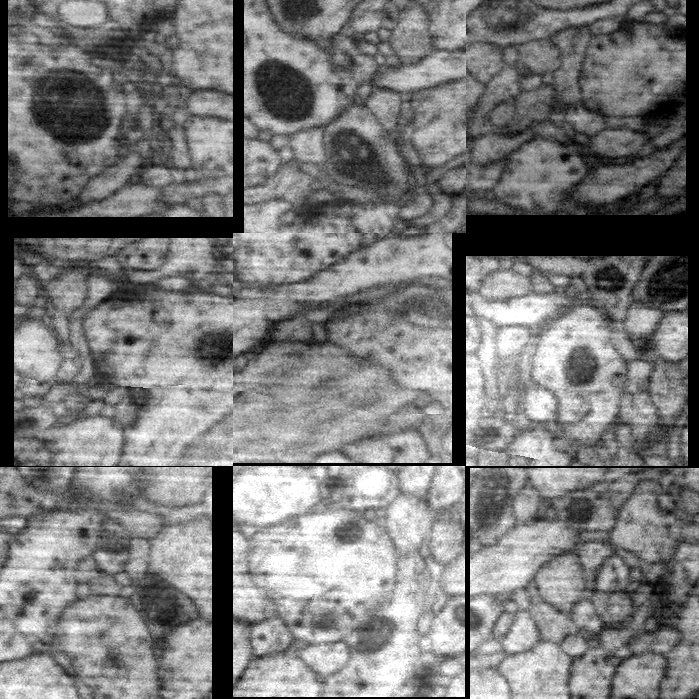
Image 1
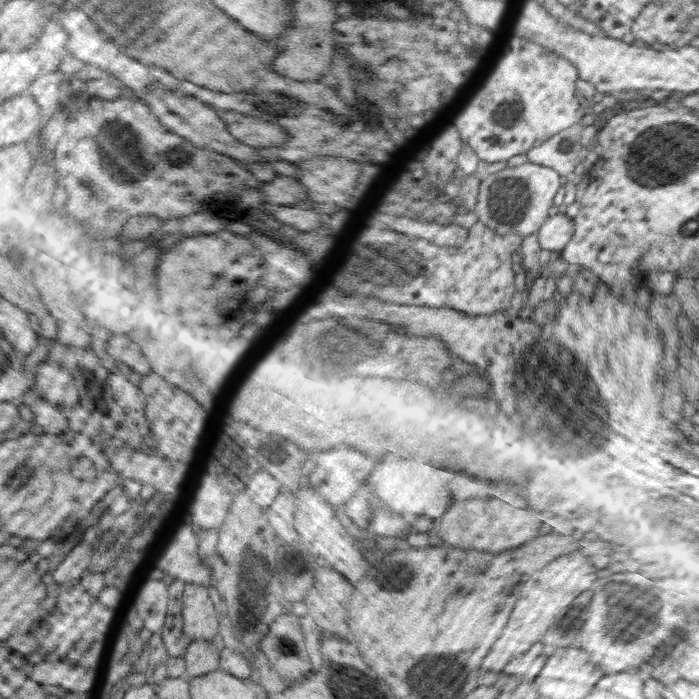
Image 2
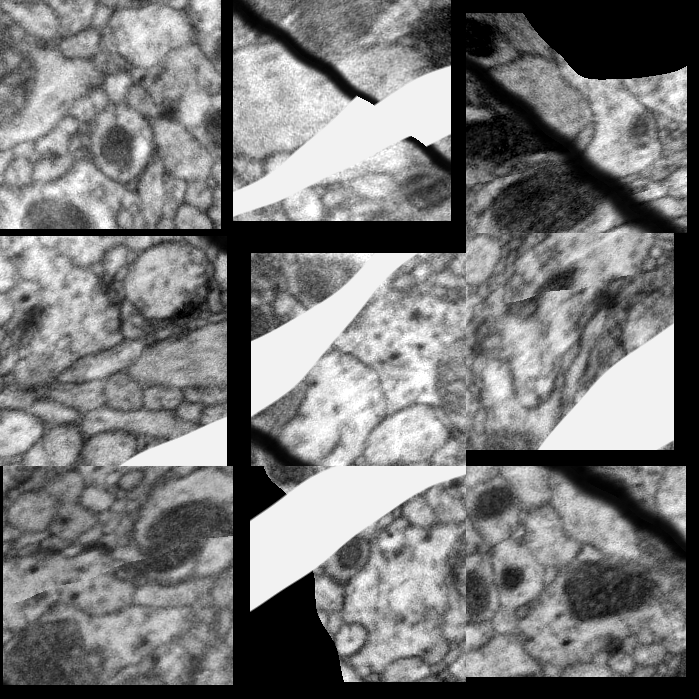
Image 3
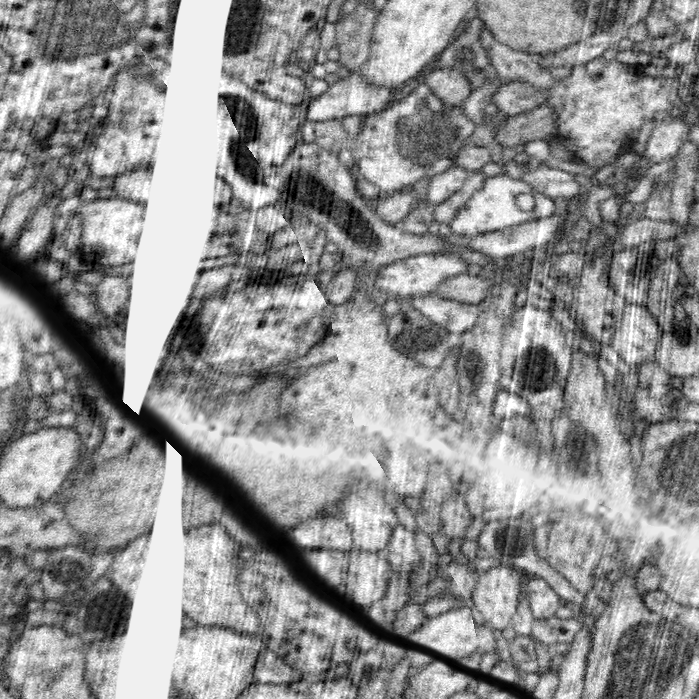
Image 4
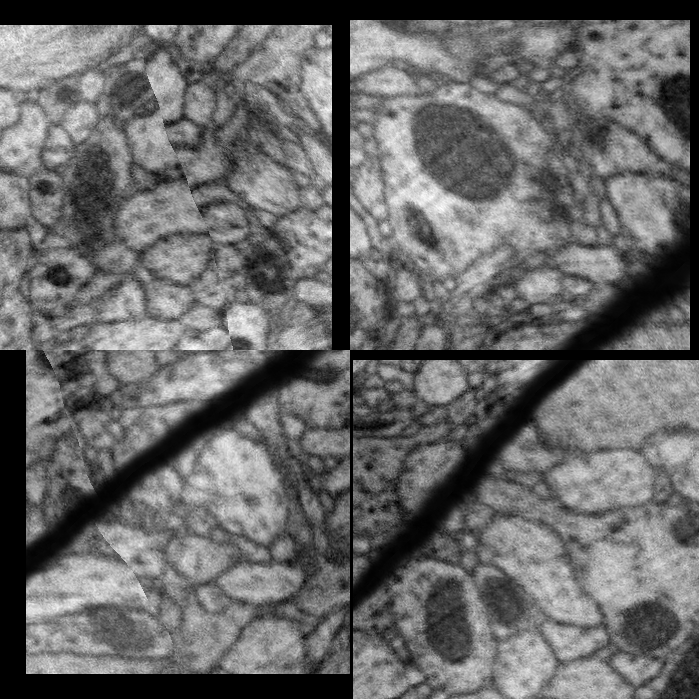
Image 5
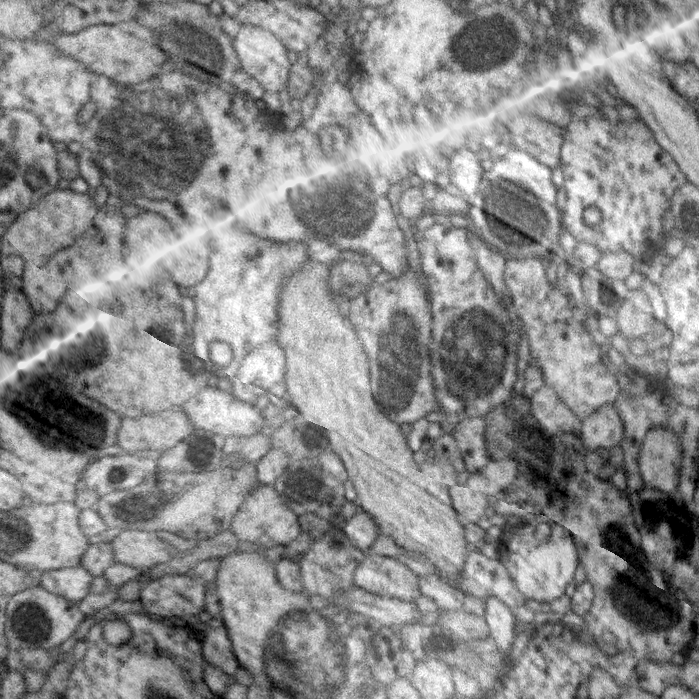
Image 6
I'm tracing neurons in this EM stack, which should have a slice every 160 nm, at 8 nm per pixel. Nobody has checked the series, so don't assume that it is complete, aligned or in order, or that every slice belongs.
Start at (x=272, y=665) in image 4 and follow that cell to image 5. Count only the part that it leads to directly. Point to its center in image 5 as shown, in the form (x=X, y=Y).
(x=570, y=643)

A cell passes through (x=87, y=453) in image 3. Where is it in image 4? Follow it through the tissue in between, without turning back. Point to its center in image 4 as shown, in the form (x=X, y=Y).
(x=639, y=335)

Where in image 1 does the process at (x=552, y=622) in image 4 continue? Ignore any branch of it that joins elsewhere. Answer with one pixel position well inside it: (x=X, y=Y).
(x=617, y=607)

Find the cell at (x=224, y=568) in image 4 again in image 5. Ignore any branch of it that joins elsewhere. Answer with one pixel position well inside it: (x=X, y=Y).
(x=532, y=554)

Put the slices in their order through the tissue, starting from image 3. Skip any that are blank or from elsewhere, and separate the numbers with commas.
3, 6, 2, 5, 1, 4

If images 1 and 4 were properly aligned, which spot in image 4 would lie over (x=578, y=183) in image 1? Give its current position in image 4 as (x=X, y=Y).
(x=535, y=222)

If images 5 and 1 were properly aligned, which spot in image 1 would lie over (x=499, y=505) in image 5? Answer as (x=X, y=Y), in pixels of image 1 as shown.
(x=163, y=534)

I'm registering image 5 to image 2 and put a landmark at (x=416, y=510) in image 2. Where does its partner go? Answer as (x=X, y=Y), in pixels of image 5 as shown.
(x=669, y=465)

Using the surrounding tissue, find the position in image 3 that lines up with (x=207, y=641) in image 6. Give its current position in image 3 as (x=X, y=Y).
(x=70, y=151)

